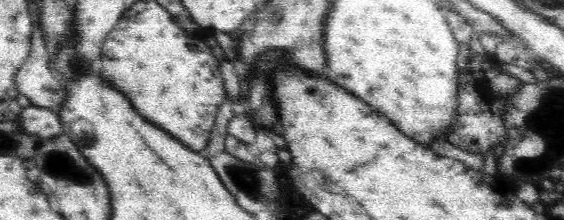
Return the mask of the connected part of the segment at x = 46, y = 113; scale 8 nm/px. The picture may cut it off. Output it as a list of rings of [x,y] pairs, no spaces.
[[[34,105],[21,110],[16,122],[28,135],[38,135],[42,140],[62,135],[62,121],[58,112]]]

